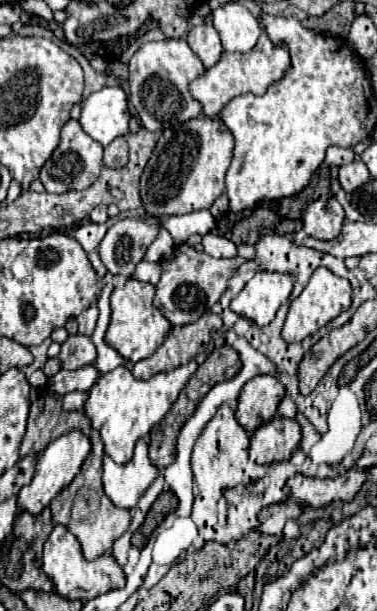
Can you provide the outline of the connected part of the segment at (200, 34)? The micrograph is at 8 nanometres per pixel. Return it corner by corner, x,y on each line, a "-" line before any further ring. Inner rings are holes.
209,23
193,27
187,33
187,43
189,43
191,51
201,59
201,63
207,69
213,67
219,61
221,53
223,53
223,47
221,47
221,41
219,41
219,33

